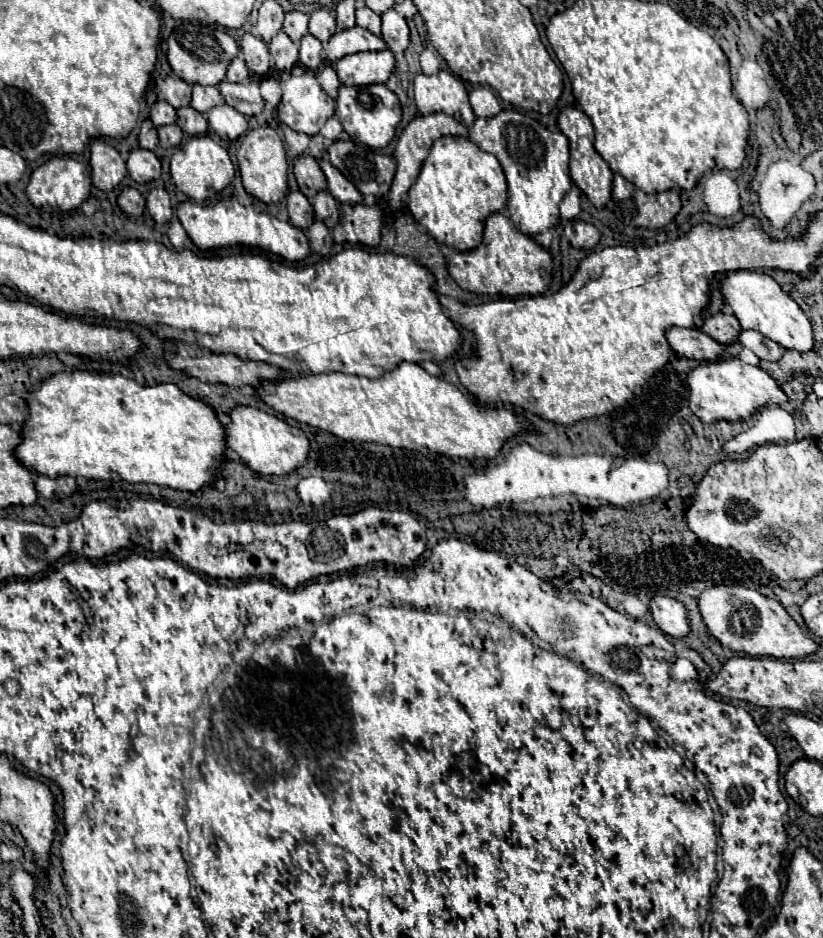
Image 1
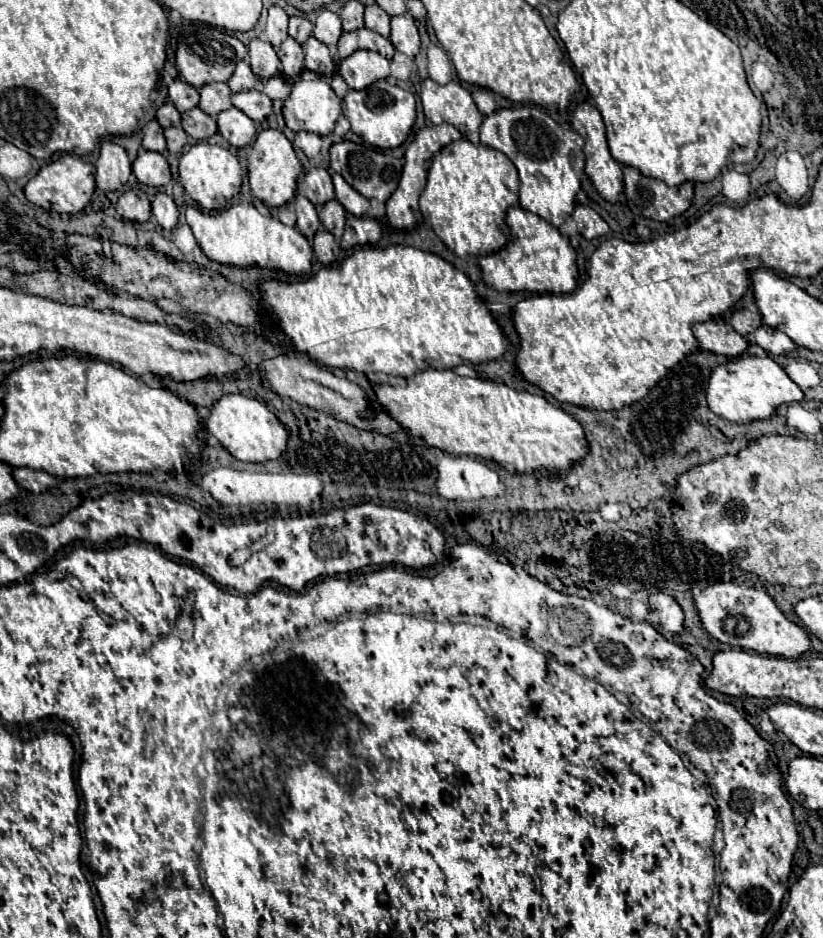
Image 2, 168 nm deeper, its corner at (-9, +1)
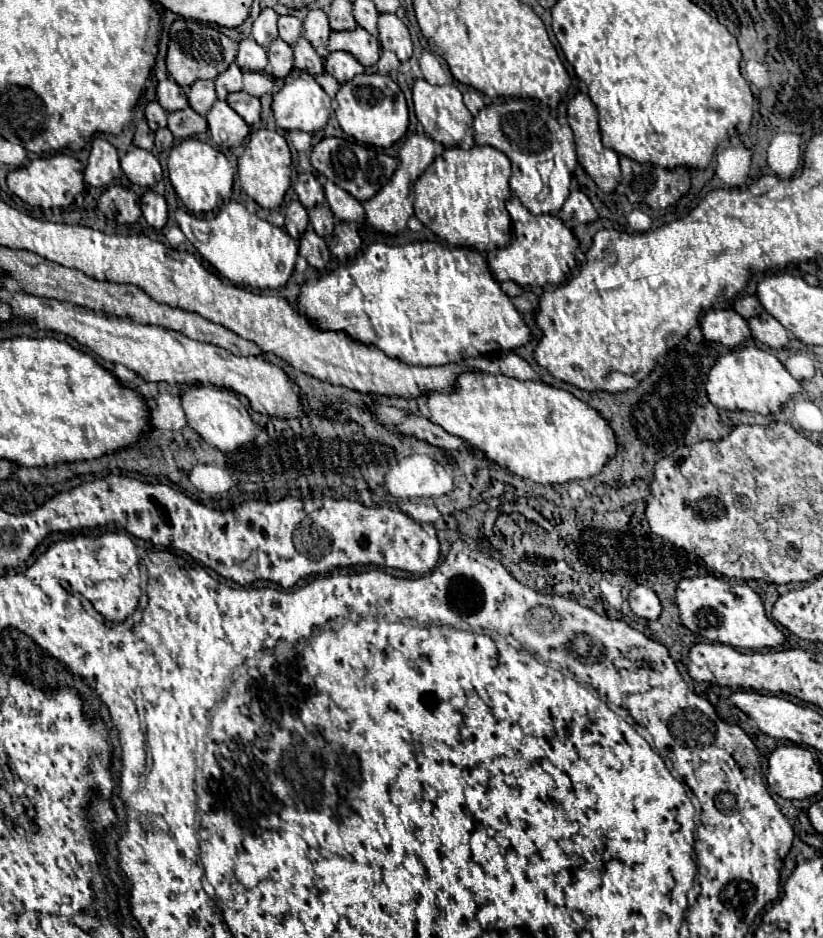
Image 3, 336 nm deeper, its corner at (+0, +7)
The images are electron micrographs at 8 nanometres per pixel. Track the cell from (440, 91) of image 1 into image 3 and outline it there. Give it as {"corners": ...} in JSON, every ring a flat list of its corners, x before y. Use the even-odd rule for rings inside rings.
{"corners":[[418,79,412,87,412,97,414,97,414,111,416,111,416,117,422,127,424,127,424,133,442,143,446,149,448,147,462,147,462,149,470,149,474,147,474,129,472,129,472,115,470,111,466,109,464,101,462,101,462,93,454,87,454,85,442,85,442,87,436,87,436,85,430,85,428,81,424,79]]}

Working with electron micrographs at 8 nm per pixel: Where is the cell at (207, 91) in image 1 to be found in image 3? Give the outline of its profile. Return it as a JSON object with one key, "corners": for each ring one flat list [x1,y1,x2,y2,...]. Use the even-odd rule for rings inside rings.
{"corners":[[200,79,200,81,194,81,194,83,190,85,188,103,190,103,190,107,192,107,198,115,204,117,204,115,208,113,208,109,214,105,216,99,218,99,218,97,216,97,216,89,214,89,214,83,212,83,212,81]]}

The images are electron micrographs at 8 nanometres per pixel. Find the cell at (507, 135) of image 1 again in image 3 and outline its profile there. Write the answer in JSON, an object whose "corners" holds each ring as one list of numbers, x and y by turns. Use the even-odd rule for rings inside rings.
{"corners":[[510,99,510,101,500,103,500,105,484,107,476,115,474,139,478,145,490,145,490,147,494,147,494,149,498,149,510,157,510,161,512,161,510,187,512,187,514,195,522,201,522,205,530,213,534,213,534,215,540,215,540,213,556,215,560,211,560,207,564,205,564,199,568,199,574,165,576,165,574,137,572,137,572,129,568,124,561,125,557,119,550,117,550,113,536,107,536,103,530,99],[550,155,552,155,556,167,552,171,550,193,542,201,542,207,540,207,540,201,536,197,542,191,542,179,540,179,536,165,540,161,546,161]]}

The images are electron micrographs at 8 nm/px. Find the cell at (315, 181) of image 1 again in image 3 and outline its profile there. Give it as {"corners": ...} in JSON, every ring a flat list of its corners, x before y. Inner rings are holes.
{"corners":[[302,173,302,175,300,175,300,181,298,181,298,185,296,185,296,193,298,193,298,197,300,197,300,203,302,203,306,209,324,203,324,189,322,189,322,185,318,183,318,179,316,179,314,175]]}

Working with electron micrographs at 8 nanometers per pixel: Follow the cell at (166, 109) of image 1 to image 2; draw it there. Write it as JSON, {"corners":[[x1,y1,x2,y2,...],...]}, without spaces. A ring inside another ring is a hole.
{"corners":[[167,101,163,103,163,107,157,111,157,121,159,125,165,129,165,127,173,127,173,125,181,125,181,113,177,111,177,107]]}

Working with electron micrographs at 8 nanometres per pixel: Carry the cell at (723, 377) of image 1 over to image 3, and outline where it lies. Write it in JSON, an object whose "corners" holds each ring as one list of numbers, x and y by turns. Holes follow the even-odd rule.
{"corners":[[742,345,720,355,706,381,706,393,716,407,728,411,752,411,760,415,780,413,784,403,800,391,800,381,796,381,772,353,758,349,756,345]]}

